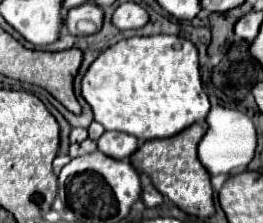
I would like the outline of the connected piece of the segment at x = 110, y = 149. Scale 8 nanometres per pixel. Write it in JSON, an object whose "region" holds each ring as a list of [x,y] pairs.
{"region":[[[106,131],[98,139],[98,149],[106,155],[114,155],[114,159],[124,159],[124,157],[130,157],[138,149],[138,139],[134,135]]]}

